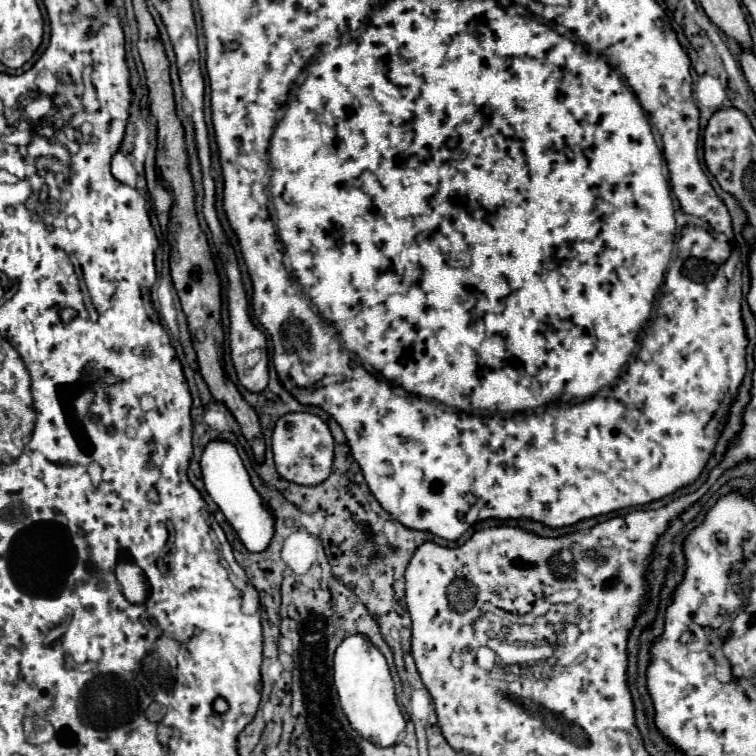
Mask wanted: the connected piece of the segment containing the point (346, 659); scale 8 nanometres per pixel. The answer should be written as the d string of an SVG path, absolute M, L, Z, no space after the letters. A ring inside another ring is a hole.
M349 636L339 644L335 652L333 678L335 690L339 694L339 704L351 728L371 744L377 744L381 748L393 746L399 734L405 730L405 720L397 706L395 686L383 654L365 636Z

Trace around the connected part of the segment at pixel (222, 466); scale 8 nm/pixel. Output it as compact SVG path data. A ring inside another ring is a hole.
M211 442L203 452L201 472L203 472L203 482L205 482L207 494L221 508L225 518L231 522L231 526L235 528L235 532L241 538L241 542L245 544L245 548L249 552L265 550L273 536L273 514L263 504L261 496L255 492L255 488L251 486L251 478L245 470L235 446L229 442Z

